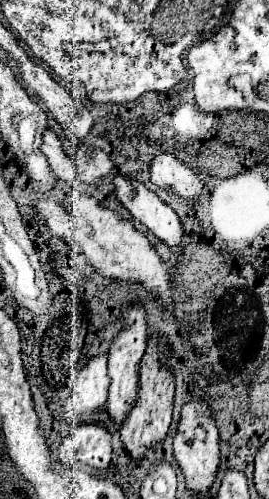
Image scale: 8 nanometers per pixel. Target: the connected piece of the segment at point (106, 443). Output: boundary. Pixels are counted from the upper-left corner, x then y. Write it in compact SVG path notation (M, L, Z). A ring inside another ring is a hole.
M102 422L80 424L60 444L58 458L68 468L76 464L106 468L112 458L112 432Z

